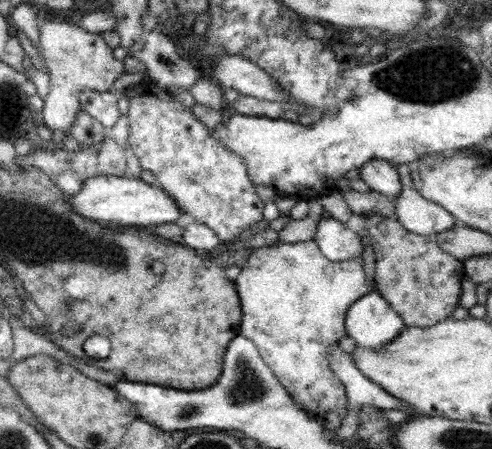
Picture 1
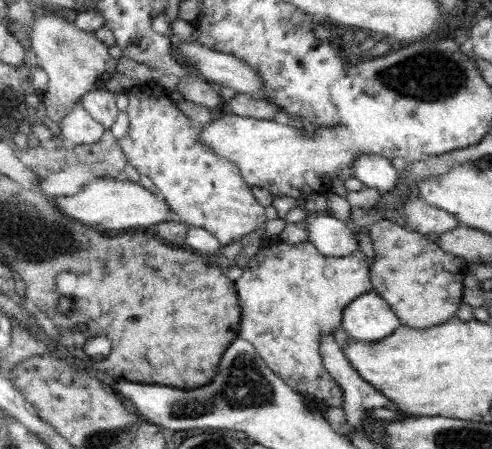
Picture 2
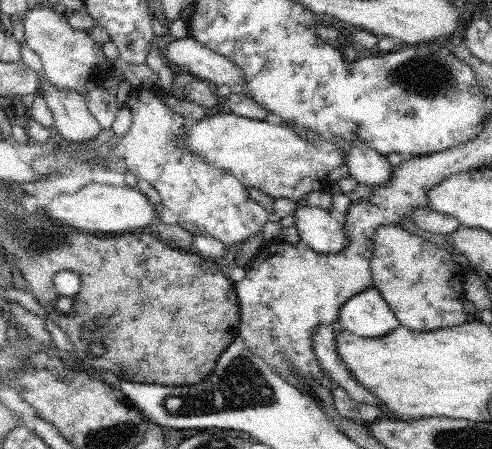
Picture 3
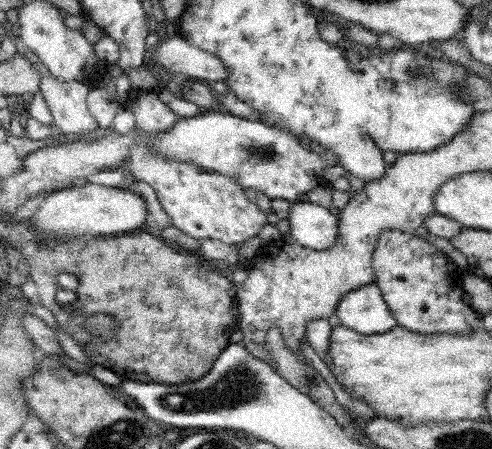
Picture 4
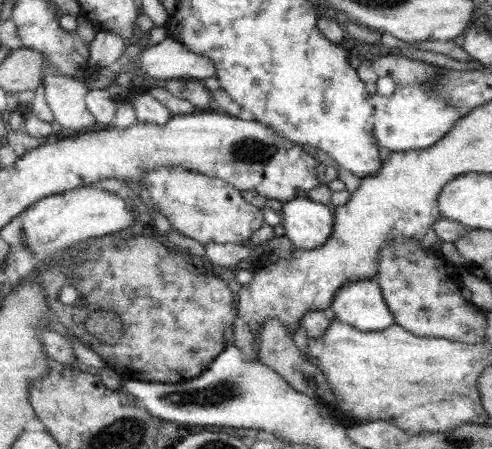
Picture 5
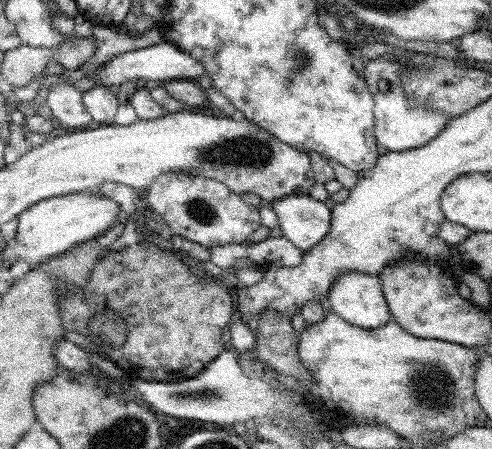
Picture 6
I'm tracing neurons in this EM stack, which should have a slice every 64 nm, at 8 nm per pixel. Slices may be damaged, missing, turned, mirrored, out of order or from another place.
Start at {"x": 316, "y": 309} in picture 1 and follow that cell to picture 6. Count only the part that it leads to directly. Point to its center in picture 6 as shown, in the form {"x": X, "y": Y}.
{"x": 394, "y": 212}

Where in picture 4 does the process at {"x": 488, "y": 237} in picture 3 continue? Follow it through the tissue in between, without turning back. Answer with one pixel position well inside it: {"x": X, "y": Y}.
{"x": 491, "y": 257}

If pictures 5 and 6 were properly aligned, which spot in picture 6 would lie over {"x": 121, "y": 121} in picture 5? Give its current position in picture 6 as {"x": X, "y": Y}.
{"x": 121, "y": 121}

